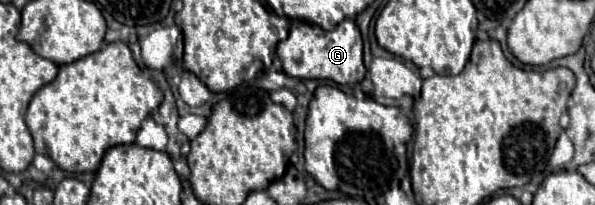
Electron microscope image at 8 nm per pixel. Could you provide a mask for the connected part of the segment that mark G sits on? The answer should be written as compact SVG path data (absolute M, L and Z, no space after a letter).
M294 19L290 23L290 35L286 41L280 41L276 49L282 69L290 77L298 79L332 79L340 85L360 83L364 79L364 61L362 61L362 37L354 21L344 19L336 29L324 31L318 25Z

